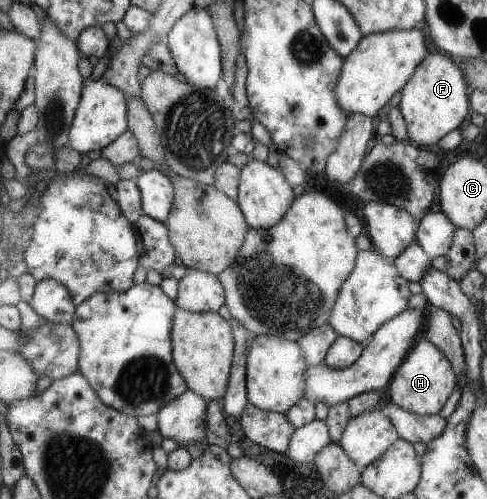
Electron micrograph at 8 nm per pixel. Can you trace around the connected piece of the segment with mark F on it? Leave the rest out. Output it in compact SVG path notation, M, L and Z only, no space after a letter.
M442 52L426 57L401 94L399 105L408 125L410 142L420 146L438 144L448 132L459 129L470 114L471 92L465 72L458 59Z

